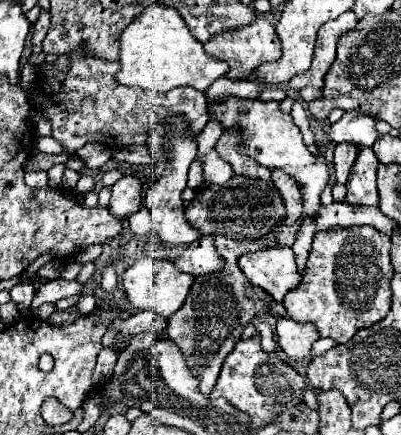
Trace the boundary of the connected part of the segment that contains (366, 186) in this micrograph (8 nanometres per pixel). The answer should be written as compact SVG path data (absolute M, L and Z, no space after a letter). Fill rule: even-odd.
M361 148L357 152L357 160L349 172L347 180L347 202L349 204L379 204L379 194L377 194L377 166L379 160L373 152L373 148Z

